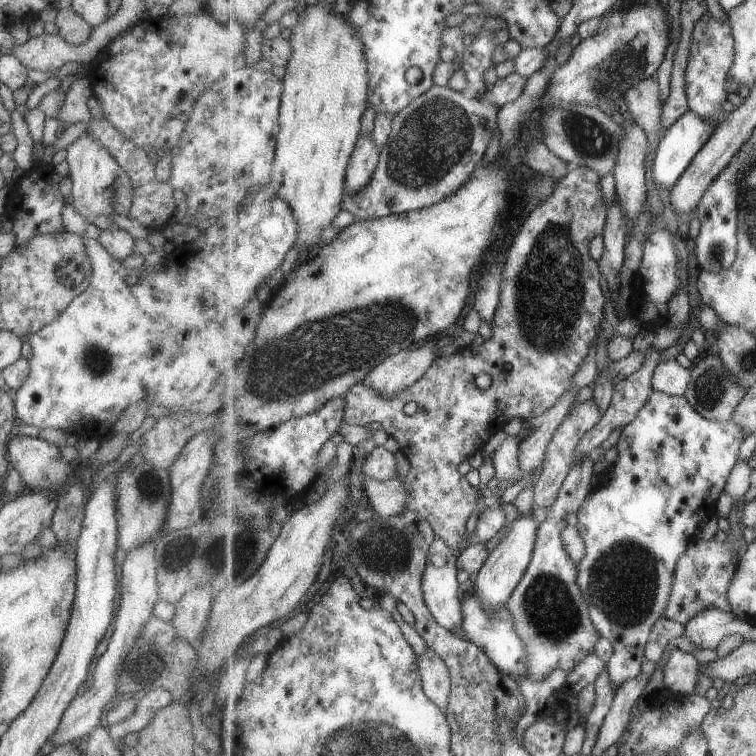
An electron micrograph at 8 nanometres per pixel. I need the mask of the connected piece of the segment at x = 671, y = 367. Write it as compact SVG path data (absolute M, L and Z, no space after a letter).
M675 359L660 361L652 374L652 385L655 391L661 391L669 396L686 394L692 369L683 368Z

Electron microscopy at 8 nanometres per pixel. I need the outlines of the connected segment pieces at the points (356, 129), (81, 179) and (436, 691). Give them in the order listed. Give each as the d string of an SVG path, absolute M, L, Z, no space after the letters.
M307 5L304 14L299 16L298 23L291 30L289 39L294 53L285 67L283 77L281 130L269 184L292 206L300 226L297 242L299 250L306 246L321 247L321 230L331 225L343 210L348 166L362 133L364 112L370 106L370 74L364 42L344 15L333 13L330 8L325 5Z
M81 133L73 142L70 142L66 148L65 148L65 158L68 164L68 177L72 181L72 203L71 206L74 208L76 212L78 212L85 221L91 222L91 220L95 216L102 215L103 216L109 216L112 212L114 214L121 214L128 216L128 208L130 207L130 202L131 202L131 193L132 193L132 186L130 183L130 180L127 178L127 175L125 174L124 170L121 170L121 167L115 162L115 159L103 148L97 140L95 140L93 137L90 137L89 133Z
M428 649L418 657L425 694L445 712L452 694L452 674L440 654Z

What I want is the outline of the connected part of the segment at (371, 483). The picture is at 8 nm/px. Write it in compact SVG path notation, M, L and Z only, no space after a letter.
M364 476L362 484L369 505L373 506L379 517L393 516L405 510L410 490L402 479L382 481Z

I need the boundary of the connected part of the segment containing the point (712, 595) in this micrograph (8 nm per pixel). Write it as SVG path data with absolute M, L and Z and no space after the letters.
M694 540L689 543L687 552L681 557L676 568L670 603L665 611L666 616L685 625L705 610L717 607L726 613L731 613L734 619L739 619L732 610L728 590L745 550L747 550L747 544L739 547L727 541Z

